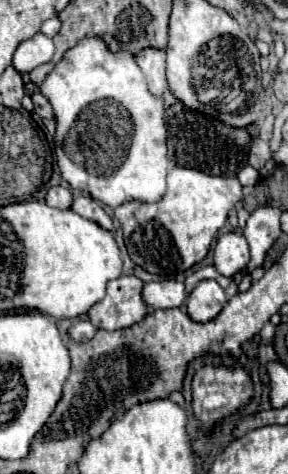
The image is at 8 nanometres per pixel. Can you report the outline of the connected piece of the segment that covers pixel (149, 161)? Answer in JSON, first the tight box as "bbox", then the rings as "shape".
{"bbox":[40,38,168,208],"shape":[[[86,38],[86,40],[80,40],[72,50],[68,50],[64,54],[64,58],[60,60],[60,64],[48,74],[46,82],[40,86],[40,92],[48,98],[48,102],[52,104],[54,108],[54,114],[56,114],[56,138],[54,138],[54,144],[56,144],[56,160],[58,160],[58,166],[60,166],[60,172],[62,172],[62,178],[72,186],[72,188],[78,188],[82,190],[82,170],[86,174],[86,184],[84,184],[84,190],[94,198],[94,200],[100,200],[112,208],[116,208],[118,204],[126,202],[126,200],[146,200],[146,202],[158,202],[164,192],[166,192],[166,172],[168,172],[168,148],[166,148],[166,136],[168,136],[168,130],[166,130],[166,124],[164,124],[164,106],[162,106],[162,98],[154,100],[154,96],[150,96],[148,88],[146,88],[146,80],[144,80],[144,74],[142,70],[134,64],[134,56],[128,54],[128,52],[110,52],[104,44],[104,40],[98,40],[98,38]]]}

